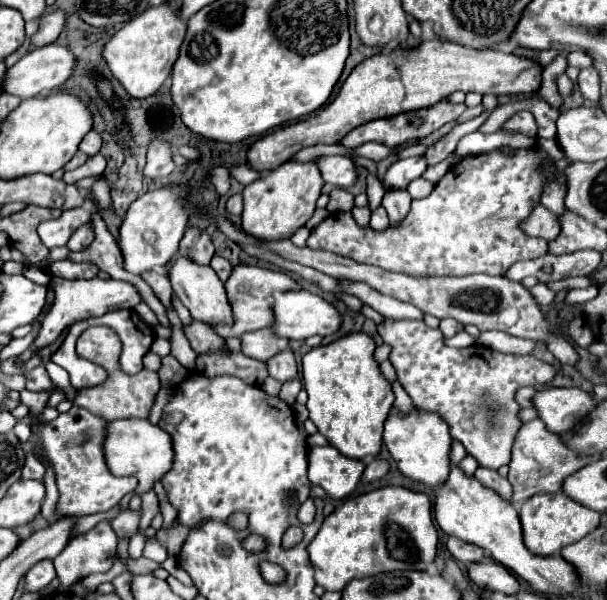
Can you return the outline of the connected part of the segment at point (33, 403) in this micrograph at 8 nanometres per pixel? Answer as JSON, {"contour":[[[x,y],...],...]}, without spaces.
{"contour":[[[53,387],[51,391],[41,391],[41,393],[23,389],[23,391],[21,391],[21,403],[27,405],[27,407],[31,409],[31,413],[41,413],[41,411],[45,409],[47,401],[53,391],[57,391],[57,387]]]}

